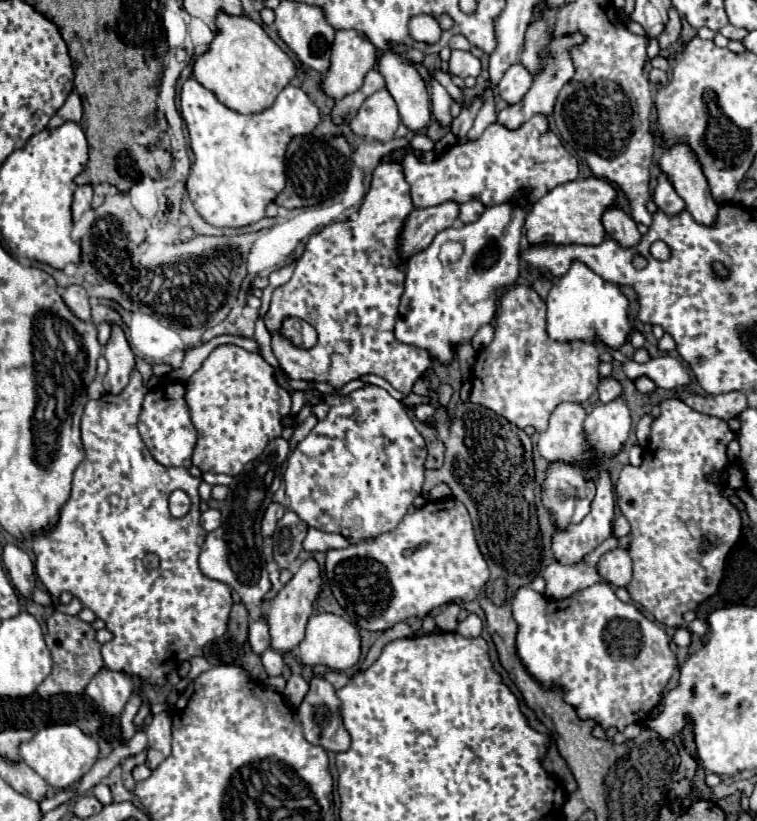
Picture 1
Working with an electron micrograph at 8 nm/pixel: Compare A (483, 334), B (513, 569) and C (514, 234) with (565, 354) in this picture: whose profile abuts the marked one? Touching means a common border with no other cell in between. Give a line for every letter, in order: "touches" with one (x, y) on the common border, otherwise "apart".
A: touches (491, 340)
B: touches (496, 413)
C: touches (497, 308)

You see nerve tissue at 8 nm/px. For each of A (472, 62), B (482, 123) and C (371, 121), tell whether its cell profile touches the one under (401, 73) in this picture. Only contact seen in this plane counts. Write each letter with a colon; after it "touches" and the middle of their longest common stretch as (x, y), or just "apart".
A: apart
B: apart
C: touches (395, 103)

